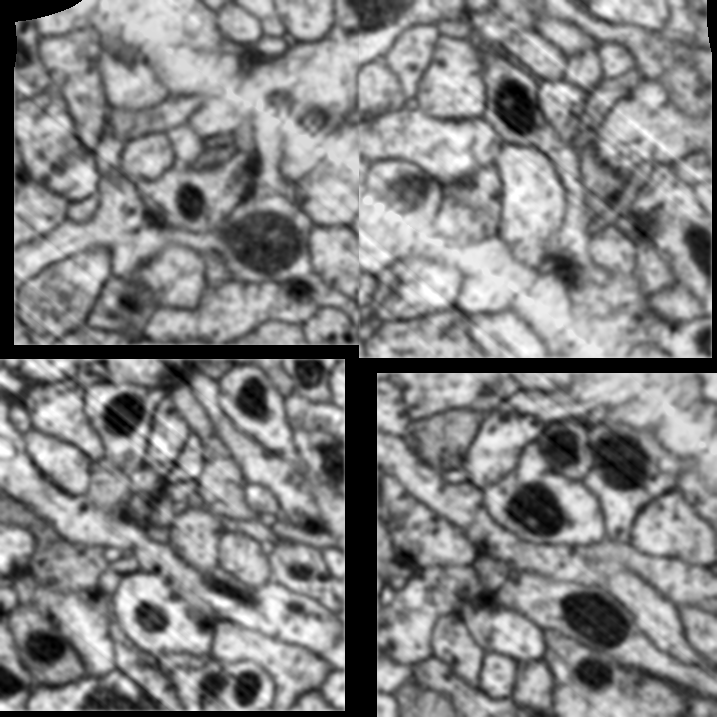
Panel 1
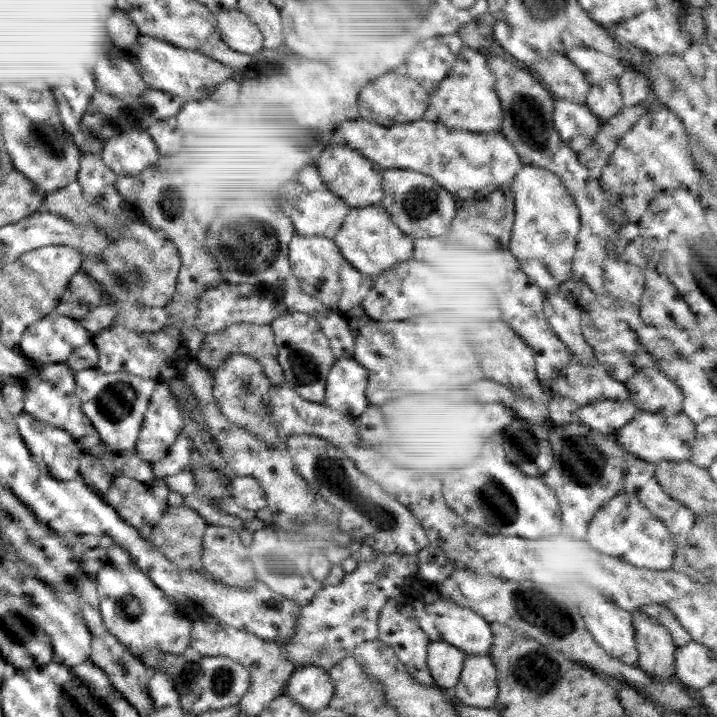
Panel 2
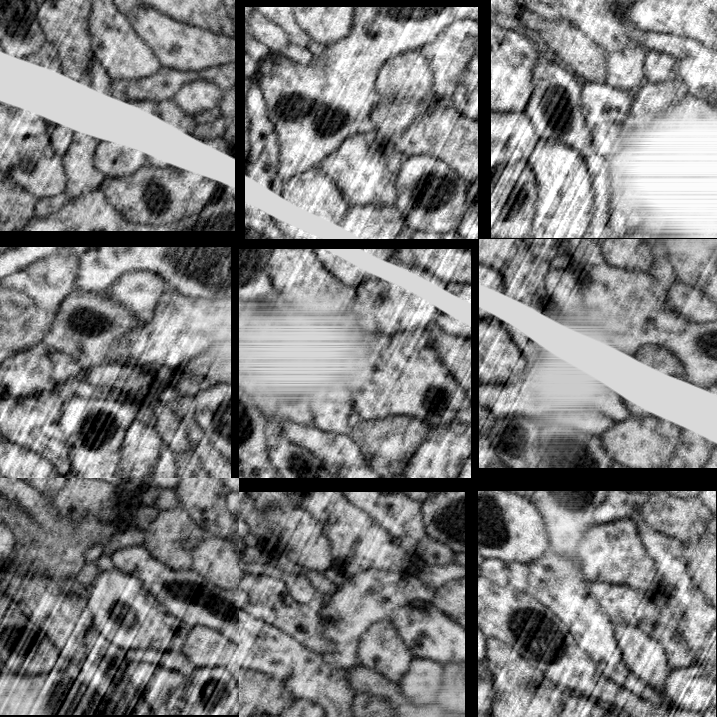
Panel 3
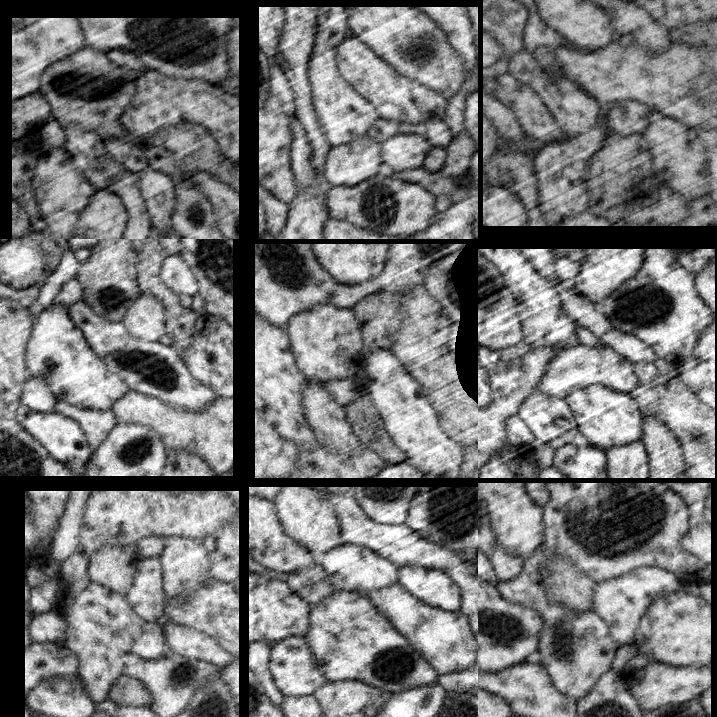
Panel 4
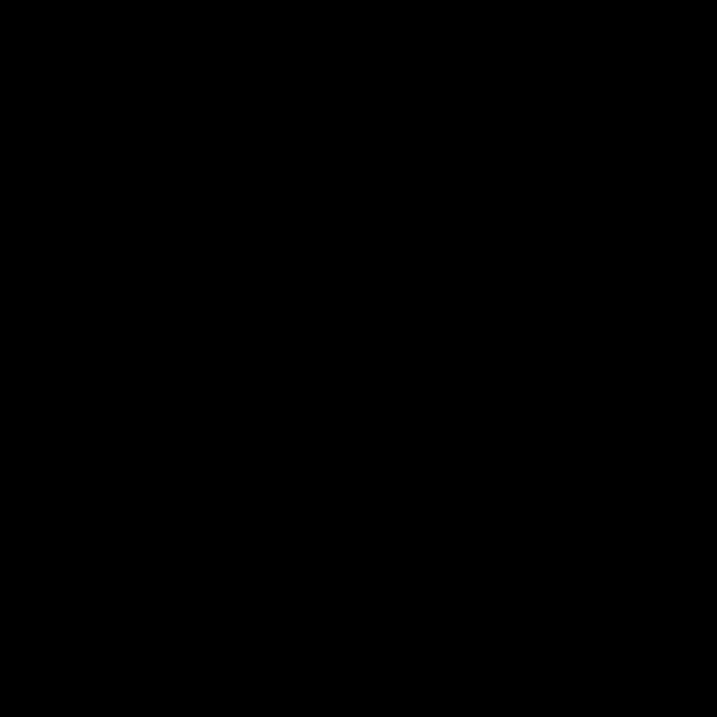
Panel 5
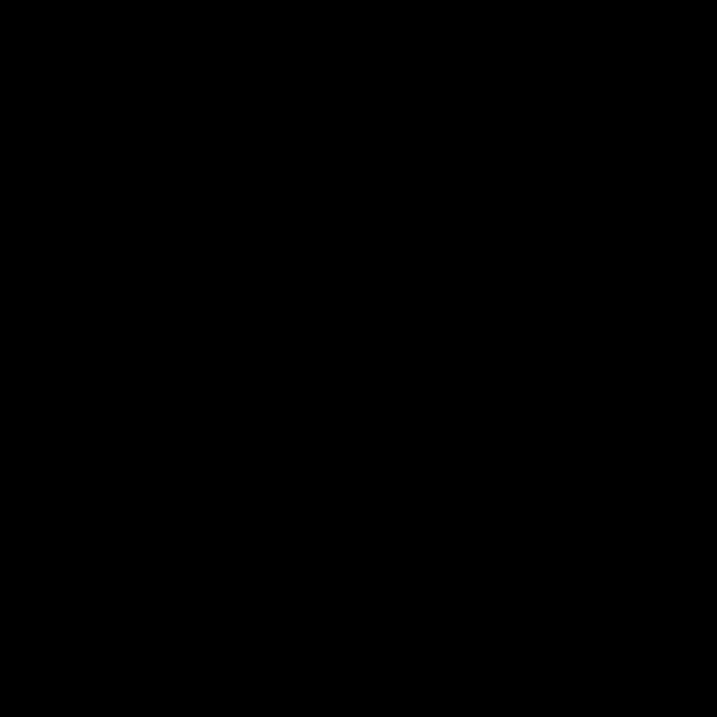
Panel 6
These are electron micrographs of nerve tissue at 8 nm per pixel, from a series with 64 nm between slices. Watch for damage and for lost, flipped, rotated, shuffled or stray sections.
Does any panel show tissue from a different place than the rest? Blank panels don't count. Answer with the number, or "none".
none

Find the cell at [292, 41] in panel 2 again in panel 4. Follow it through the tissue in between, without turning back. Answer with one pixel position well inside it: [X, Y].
[516, 522]

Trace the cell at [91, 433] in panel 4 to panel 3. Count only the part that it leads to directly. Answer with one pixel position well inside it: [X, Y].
[175, 661]

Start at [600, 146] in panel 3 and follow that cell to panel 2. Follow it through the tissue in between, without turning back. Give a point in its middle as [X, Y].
[576, 126]

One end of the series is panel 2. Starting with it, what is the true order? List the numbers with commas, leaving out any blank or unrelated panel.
2, 1, 3, 4

